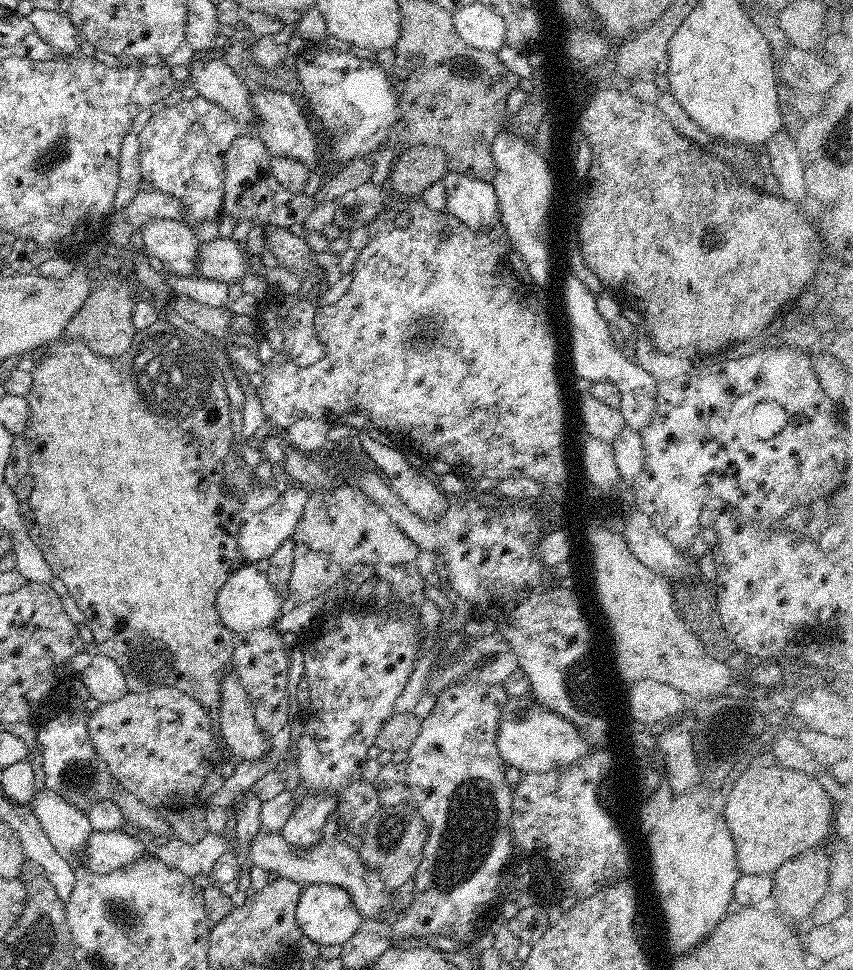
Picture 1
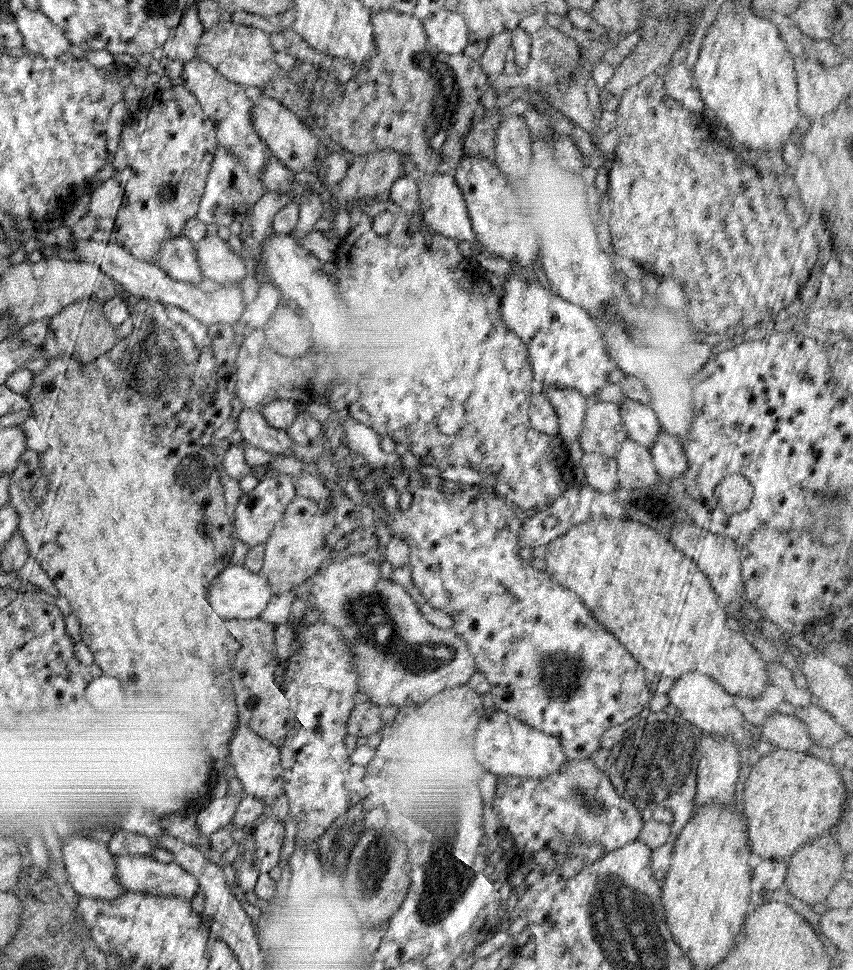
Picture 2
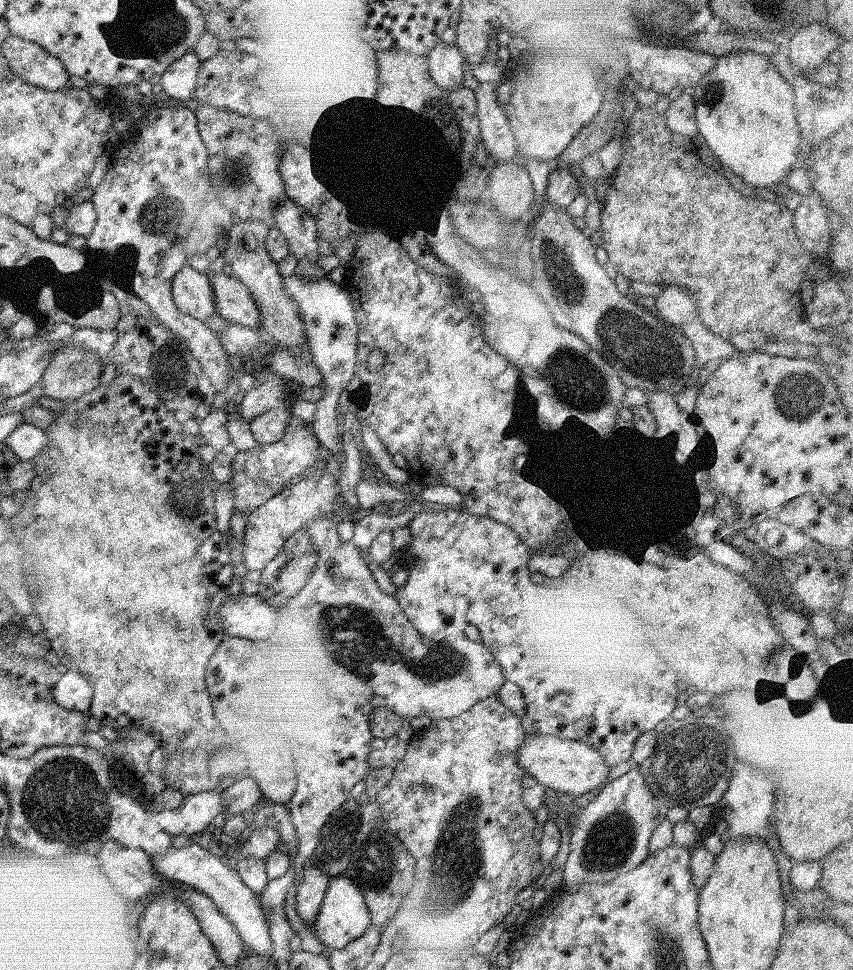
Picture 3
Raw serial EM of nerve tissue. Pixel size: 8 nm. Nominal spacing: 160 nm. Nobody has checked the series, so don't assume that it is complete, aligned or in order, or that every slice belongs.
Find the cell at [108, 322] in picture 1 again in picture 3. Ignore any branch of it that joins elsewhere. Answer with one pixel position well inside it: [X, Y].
[74, 371]

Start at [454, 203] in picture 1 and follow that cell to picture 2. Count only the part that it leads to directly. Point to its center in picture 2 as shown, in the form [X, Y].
[444, 211]

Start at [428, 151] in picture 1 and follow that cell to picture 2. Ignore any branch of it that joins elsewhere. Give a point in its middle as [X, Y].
[370, 179]

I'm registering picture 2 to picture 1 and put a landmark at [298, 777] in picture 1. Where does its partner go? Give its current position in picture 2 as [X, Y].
[296, 789]

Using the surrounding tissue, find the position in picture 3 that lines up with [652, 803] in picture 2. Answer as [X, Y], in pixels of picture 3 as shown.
[681, 805]

